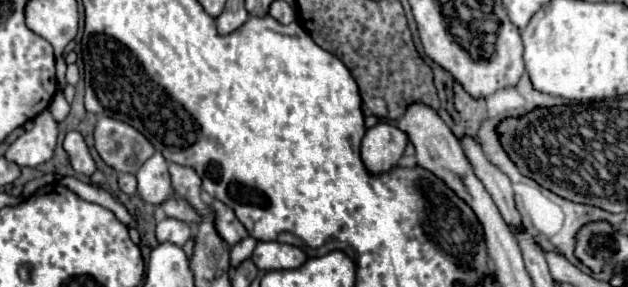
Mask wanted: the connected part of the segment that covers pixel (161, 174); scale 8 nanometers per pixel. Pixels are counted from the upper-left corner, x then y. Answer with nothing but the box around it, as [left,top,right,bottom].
[136,152,174,204]

